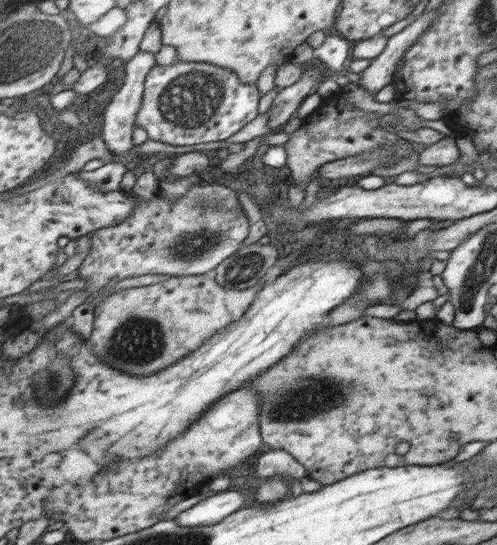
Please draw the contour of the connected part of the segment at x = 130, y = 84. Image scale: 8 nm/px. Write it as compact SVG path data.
M140 50L130 61L126 62L126 75L122 79L122 87L116 93L103 113L102 137L107 143L110 157L115 155L130 155L134 146L132 133L135 121L144 97L145 81L151 69L156 65L156 54Z

